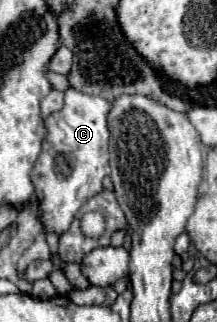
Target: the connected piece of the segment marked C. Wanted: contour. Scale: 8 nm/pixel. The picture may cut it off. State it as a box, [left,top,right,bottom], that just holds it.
[32,88,112,234]

